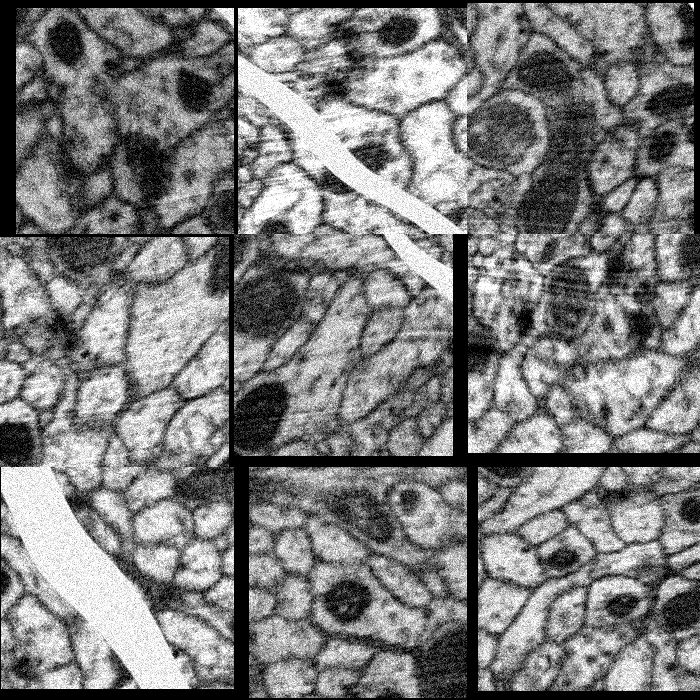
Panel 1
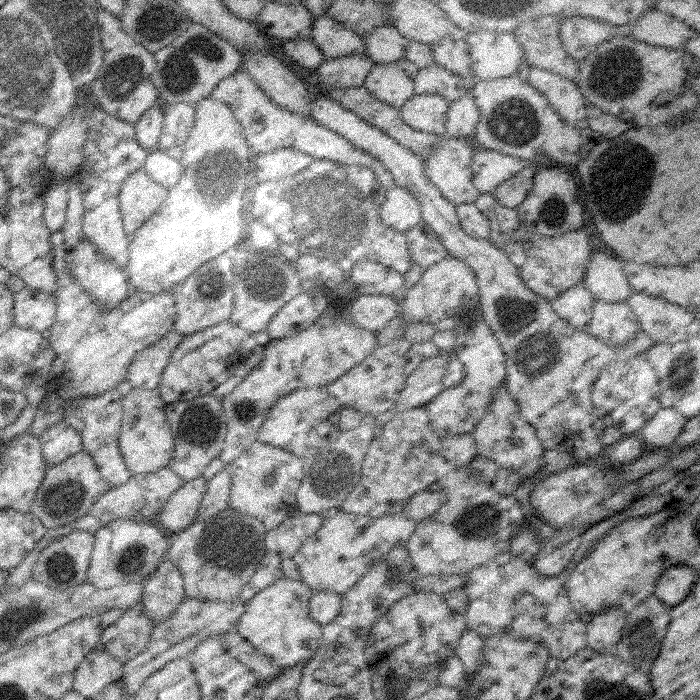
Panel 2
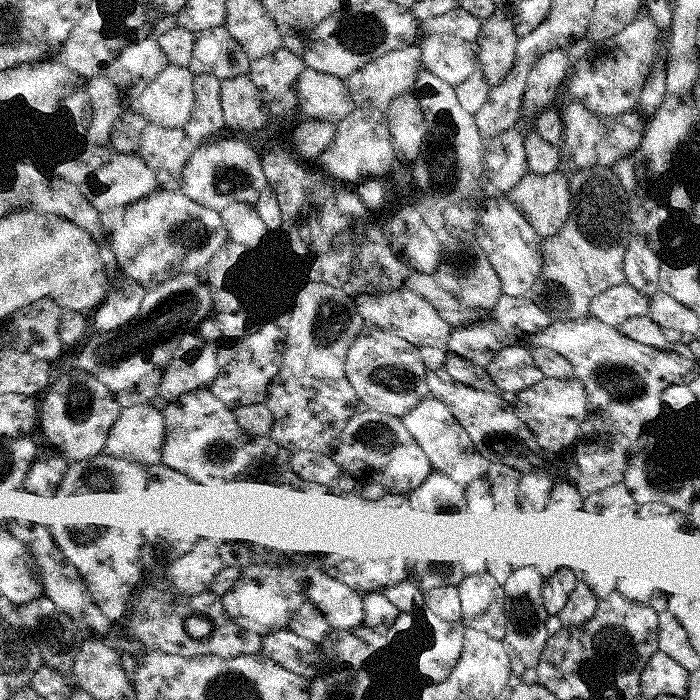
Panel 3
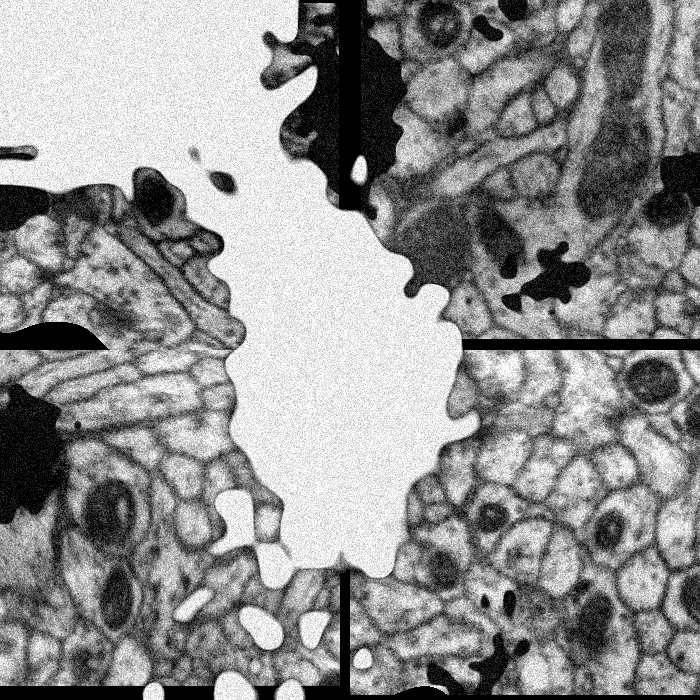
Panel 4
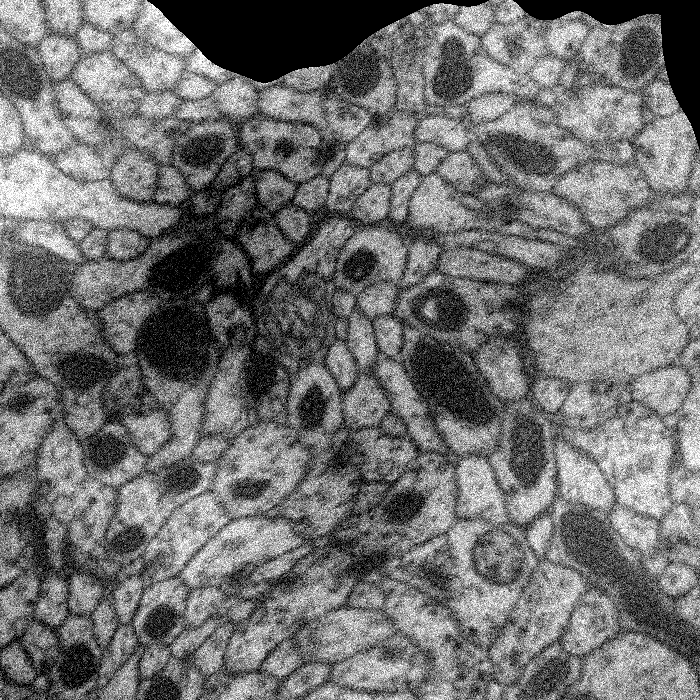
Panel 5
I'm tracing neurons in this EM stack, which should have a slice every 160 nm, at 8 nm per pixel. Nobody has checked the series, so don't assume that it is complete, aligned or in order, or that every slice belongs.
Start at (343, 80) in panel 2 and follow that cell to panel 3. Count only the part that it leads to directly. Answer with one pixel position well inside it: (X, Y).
(381, 79)

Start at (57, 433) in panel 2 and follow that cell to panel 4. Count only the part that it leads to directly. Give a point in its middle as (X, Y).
(621, 472)

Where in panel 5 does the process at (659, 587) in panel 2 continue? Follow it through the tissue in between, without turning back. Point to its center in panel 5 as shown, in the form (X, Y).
(596, 620)

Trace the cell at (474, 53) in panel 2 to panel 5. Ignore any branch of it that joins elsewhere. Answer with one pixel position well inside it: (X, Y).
(457, 167)

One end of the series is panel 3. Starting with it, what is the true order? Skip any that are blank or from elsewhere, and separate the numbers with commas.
3, 5, 4, 1, 2

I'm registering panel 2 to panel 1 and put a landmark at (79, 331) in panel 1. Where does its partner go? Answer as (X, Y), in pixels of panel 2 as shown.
(74, 249)

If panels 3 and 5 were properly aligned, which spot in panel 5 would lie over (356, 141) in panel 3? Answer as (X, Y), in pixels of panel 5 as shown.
(274, 234)

